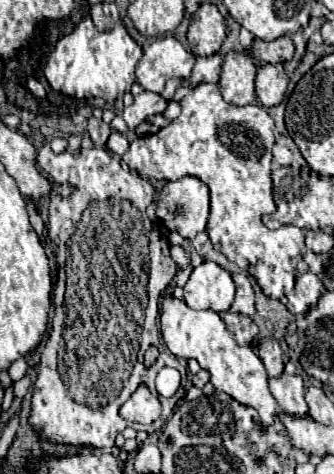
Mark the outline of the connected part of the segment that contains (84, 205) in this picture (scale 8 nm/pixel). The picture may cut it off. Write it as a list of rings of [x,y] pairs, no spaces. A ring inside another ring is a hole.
[[[44,144],[42,148],[38,148],[38,154],[36,154],[36,162],[40,166],[42,172],[46,172],[46,176],[54,182],[54,184],[70,184],[74,188],[74,192],[70,196],[60,196],[60,194],[52,194],[50,198],[50,218],[48,218],[48,238],[52,240],[52,244],[56,246],[56,262],[58,262],[58,274],[56,274],[56,286],[54,286],[54,318],[52,318],[52,332],[48,336],[48,342],[44,346],[44,352],[42,352],[42,358],[40,358],[40,372],[38,372],[38,380],[34,384],[34,396],[32,396],[32,416],[30,416],[30,424],[48,440],[52,442],[64,442],[64,444],[74,444],[74,446],[94,446],[94,448],[112,448],[112,440],[118,432],[122,432],[124,428],[130,426],[139,431],[146,431],[151,434],[154,432],[151,425],[143,425],[139,423],[130,423],[120,414],[118,414],[118,406],[122,406],[122,402],[126,402],[130,398],[130,394],[140,386],[140,384],[146,384],[150,388],[150,392],[160,400],[162,406],[161,410],[161,420],[166,422],[168,416],[172,414],[174,406],[178,400],[184,398],[186,390],[186,368],[176,360],[174,354],[170,354],[170,350],[164,346],[164,340],[162,340],[162,334],[160,334],[160,326],[158,326],[158,316],[160,316],[160,310],[158,310],[158,300],[160,300],[160,294],[168,288],[168,284],[172,282],[178,266],[176,262],[170,258],[170,252],[168,252],[168,240],[166,236],[160,234],[160,230],[156,226],[152,226],[150,220],[146,220],[146,208],[148,204],[154,200],[154,188],[148,180],[140,178],[136,174],[135,170],[131,170],[122,160],[120,156],[108,152],[106,148],[90,148],[90,150],[80,150],[78,154],[72,154],[72,152],[62,152],[62,154],[54,154],[50,150],[48,144]],[[108,298],[112,302],[112,306],[116,308],[116,318],[108,318]],[[148,346],[158,346],[160,348],[160,356],[156,360],[156,366],[144,366],[144,352],[148,350]],[[164,366],[172,366],[176,370],[180,370],[182,374],[182,386],[180,390],[172,396],[172,398],[162,398],[156,388],[154,388],[154,378],[158,374],[160,368]]]

